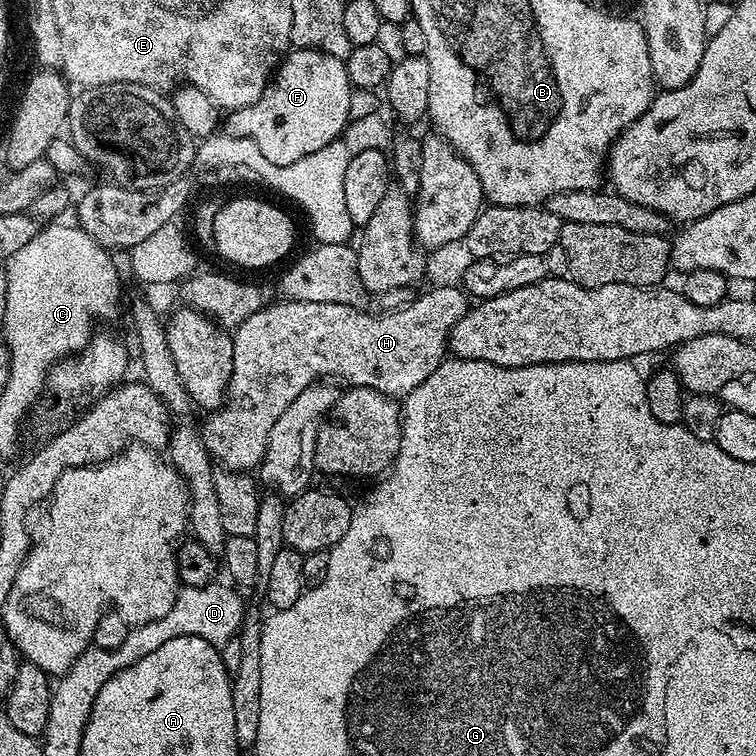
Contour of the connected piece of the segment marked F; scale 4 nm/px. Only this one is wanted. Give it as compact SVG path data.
M296 48L281 59L274 75L264 86L264 93L256 104L229 111L224 120L223 135L234 136L241 141L252 140L251 147L259 152L266 162L281 168L322 150L330 142L341 139L344 129L349 124L350 96L353 90L348 81L348 65L343 59L331 56L331 51L318 48Z

